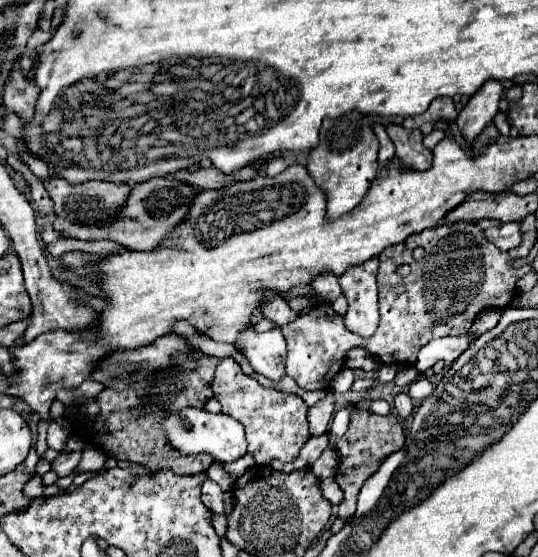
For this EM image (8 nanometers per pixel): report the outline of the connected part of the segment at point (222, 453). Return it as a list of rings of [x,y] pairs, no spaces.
[[[185,406],[179,412],[169,412],[167,416],[161,418],[161,430],[167,442],[183,456],[205,452],[219,462],[235,462],[241,456],[245,456],[245,450],[247,450],[245,430],[241,422],[235,422],[231,416],[225,416],[225,414],[211,414],[197,406]]]

